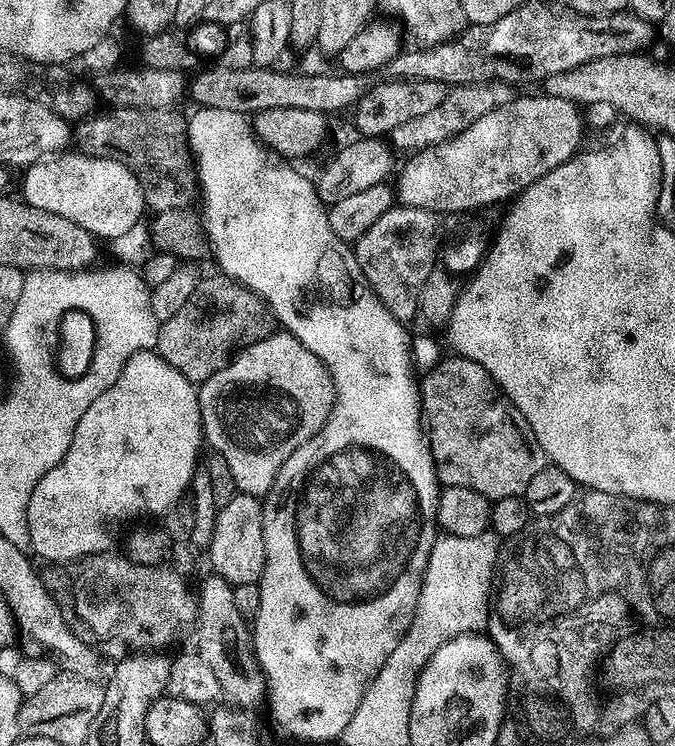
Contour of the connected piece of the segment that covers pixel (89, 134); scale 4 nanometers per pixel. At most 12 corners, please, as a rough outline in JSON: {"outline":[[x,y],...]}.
{"outline":[[113,108],[74,128],[84,156],[122,162],[153,213],[198,196],[186,120]]}

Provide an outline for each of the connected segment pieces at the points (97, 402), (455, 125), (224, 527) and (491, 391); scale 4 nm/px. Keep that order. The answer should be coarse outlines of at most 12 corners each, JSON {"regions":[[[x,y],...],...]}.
{"regions":[[[136,352],[30,494],[63,566],[191,489],[200,394]],[[457,84],[390,133],[404,154],[434,148],[514,98],[510,84]],[[238,494],[218,509],[206,556],[232,585],[259,585],[264,510]],[[478,362],[423,373],[443,487],[523,494],[544,451]]]}

